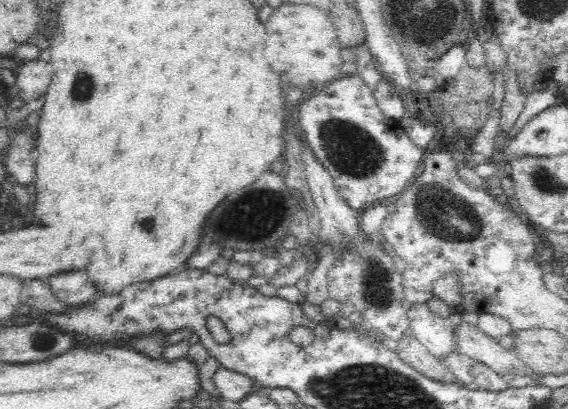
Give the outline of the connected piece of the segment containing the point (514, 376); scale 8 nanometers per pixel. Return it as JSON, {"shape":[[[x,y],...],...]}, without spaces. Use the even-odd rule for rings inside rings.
{"shape":[[[463,321],[455,329],[455,334],[456,351],[494,369],[505,379],[508,388],[534,385],[533,369],[512,351],[502,348],[499,341],[482,332],[477,325]]]}

